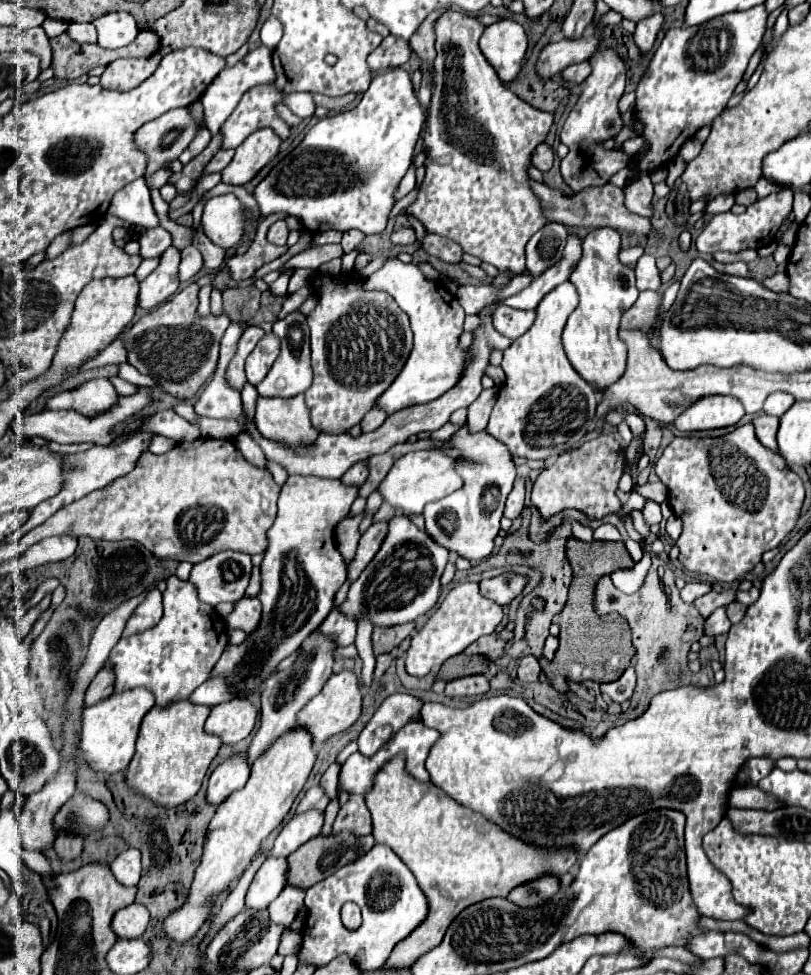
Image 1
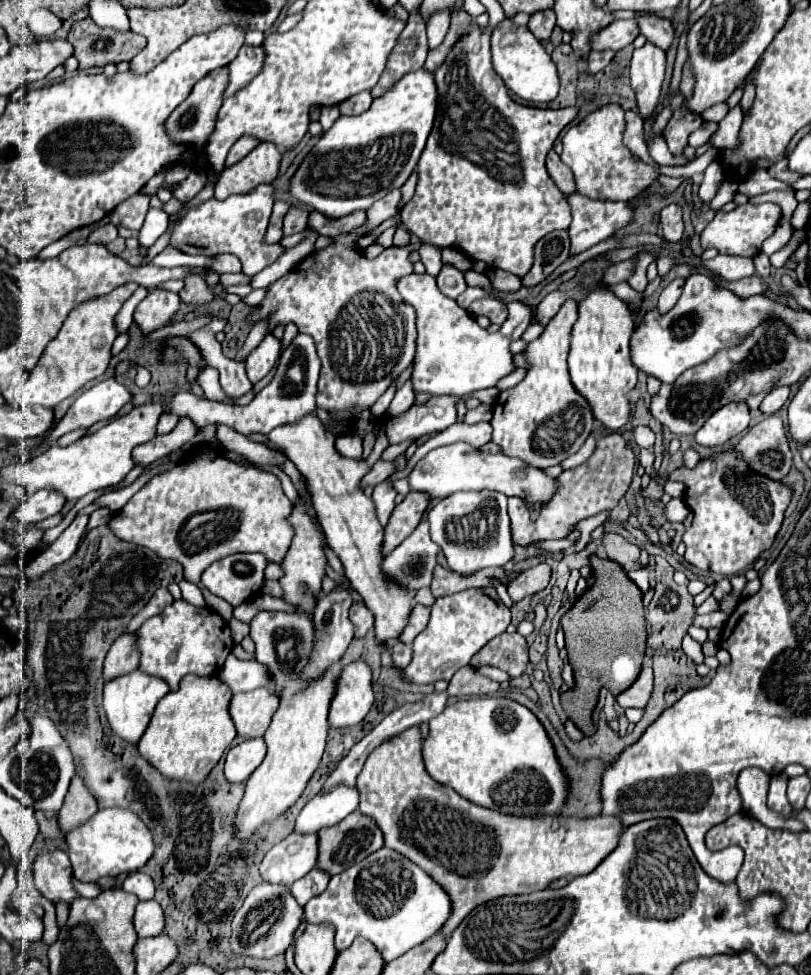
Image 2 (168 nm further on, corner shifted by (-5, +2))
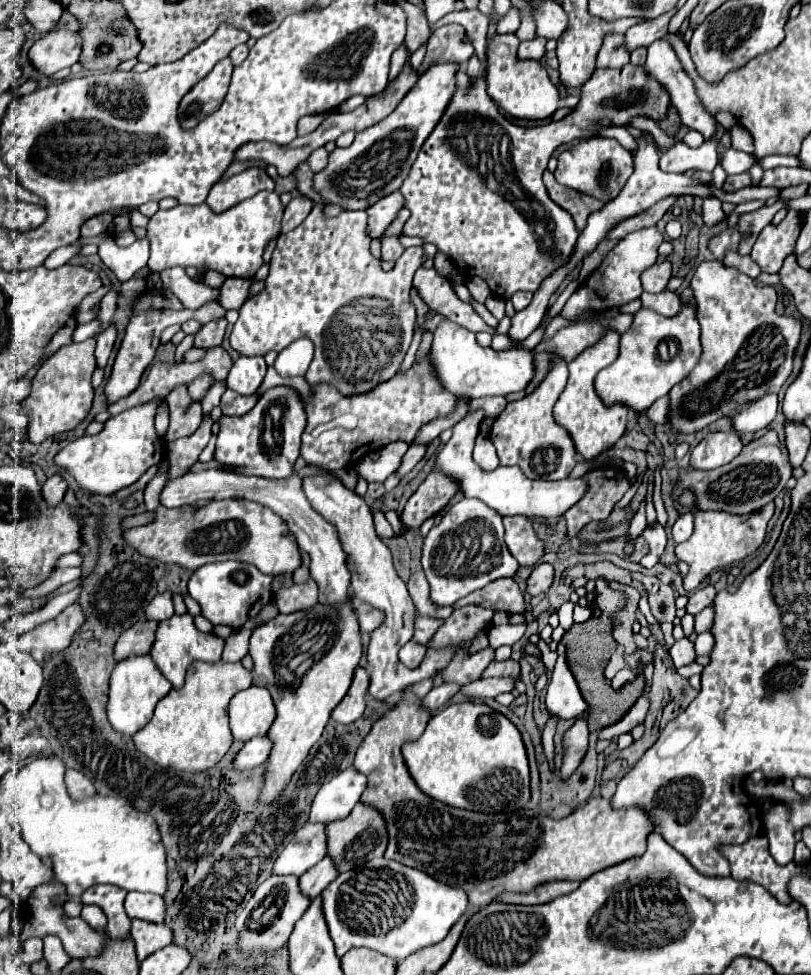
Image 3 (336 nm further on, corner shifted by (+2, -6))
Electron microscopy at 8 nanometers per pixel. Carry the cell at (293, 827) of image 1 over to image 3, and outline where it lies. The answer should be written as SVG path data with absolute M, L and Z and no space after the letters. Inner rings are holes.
M353 767L345 769L329 783L325 783L313 799L309 823L333 823L345 819L351 809L359 803L367 785L365 775L357 773Z

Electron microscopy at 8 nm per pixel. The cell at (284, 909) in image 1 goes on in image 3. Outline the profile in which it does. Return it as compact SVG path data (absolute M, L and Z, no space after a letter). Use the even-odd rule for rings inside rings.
M325 857L299 879L299 889L305 897L315 899L331 881L335 881L335 877L337 877L337 869L333 869L333 861Z

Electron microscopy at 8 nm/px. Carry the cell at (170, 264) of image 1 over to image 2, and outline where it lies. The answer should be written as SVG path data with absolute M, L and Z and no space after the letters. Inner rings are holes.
M154 291L134 311L134 323L140 327L142 335L158 331L170 323L180 307L180 297L170 291Z

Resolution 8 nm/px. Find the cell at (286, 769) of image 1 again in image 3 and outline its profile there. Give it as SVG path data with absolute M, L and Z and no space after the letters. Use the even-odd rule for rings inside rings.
M351 601L339 607L313 605L307 611L283 615L253 629L249 639L249 655L255 661L253 685L267 687L277 717L267 733L273 749L265 761L259 803L271 805L291 783L293 773L303 765L311 747L319 741L331 711L345 697L353 669L363 655L357 617L353 617Z

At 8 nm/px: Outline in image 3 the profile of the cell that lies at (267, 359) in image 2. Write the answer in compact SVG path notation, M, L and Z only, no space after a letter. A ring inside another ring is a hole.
M239 357L227 375L227 387L241 395L253 395L265 377L265 371L267 363L263 357Z

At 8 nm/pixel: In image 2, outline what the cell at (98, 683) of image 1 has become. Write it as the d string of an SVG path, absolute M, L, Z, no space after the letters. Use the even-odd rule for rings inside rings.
M122 633L114 645L110 647L106 661L104 661L104 679L110 681L122 673L130 673L138 667L140 653L136 649L136 635Z

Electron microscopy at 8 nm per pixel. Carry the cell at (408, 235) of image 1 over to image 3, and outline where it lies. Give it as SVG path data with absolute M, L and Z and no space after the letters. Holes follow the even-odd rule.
M385 237L381 241L381 257L387 261L397 261L397 257L401 257L403 253L403 245L399 243L397 237Z

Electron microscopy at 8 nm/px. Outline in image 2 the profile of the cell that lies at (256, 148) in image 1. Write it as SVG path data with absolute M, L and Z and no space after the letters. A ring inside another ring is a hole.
M272 143L258 145L248 157L222 171L216 183L216 199L226 199L236 193L248 193L262 183L272 183L278 177L280 151Z

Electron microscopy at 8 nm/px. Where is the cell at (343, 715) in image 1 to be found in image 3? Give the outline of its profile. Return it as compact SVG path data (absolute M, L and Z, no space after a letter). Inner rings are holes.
M357 667L351 687L349 687L347 695L341 699L341 703L337 705L337 709L333 709L331 719L341 723L341 725L349 725L349 723L361 719L363 711L365 711L365 691L367 691L367 687L369 687L369 675L363 667Z

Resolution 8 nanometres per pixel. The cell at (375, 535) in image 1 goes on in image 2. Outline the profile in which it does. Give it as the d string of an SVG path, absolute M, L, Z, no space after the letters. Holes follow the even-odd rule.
M410 491L406 499L400 505L396 505L390 517L390 523L386 525L386 535L384 535L384 545L382 545L384 555L396 549L396 545L400 545L400 541L404 541L404 537L408 537L412 529L416 529L428 505L430 505L430 497L424 493L416 493L416 491Z

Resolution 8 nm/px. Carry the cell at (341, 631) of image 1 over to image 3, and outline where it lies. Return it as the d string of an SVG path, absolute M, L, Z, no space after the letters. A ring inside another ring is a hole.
M355 605L355 613L357 613L357 621L359 621L359 629L361 633L371 633L373 629L377 629L377 625L381 625L383 621L383 613L369 607L369 605Z

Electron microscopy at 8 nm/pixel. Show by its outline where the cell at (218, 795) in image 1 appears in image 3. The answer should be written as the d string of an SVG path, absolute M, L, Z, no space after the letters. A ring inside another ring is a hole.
M253 737L251 741L247 741L243 745L243 749L235 755L233 759L233 769L237 771L247 771L247 769L255 769L259 767L265 757L269 755L271 749L271 741L269 737Z

